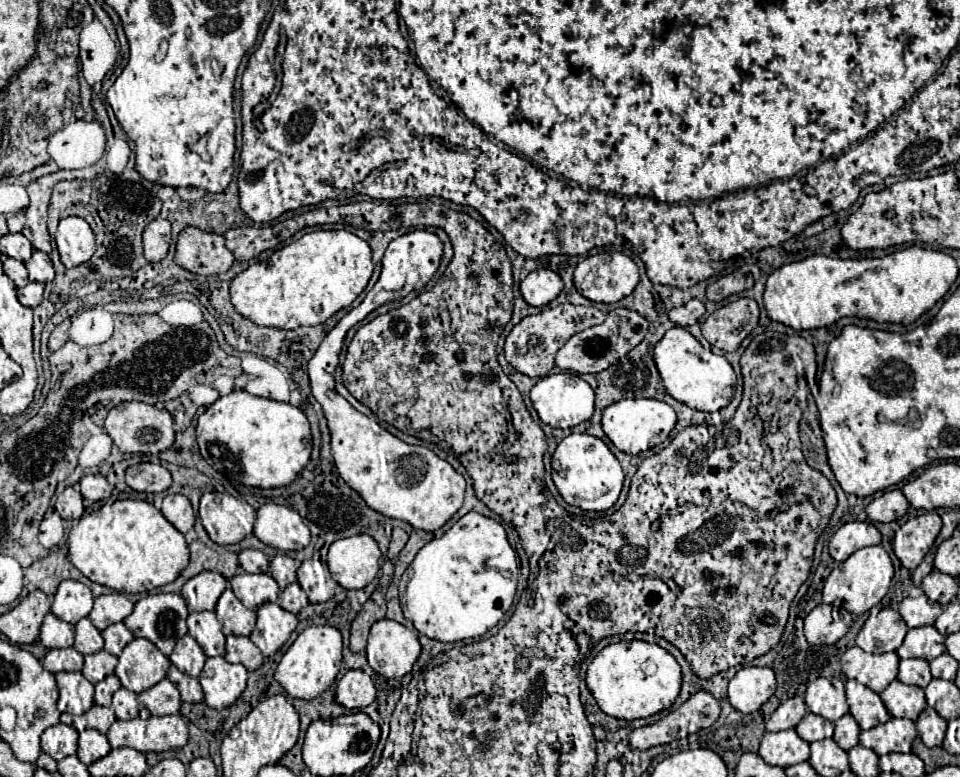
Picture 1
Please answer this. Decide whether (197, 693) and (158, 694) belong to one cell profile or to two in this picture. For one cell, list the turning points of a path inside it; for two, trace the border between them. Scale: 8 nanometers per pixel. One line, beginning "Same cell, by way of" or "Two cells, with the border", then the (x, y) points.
Two cells, with the border (166, 678), (169, 678), (175, 684), (175, 687), (177, 687), (177, 689), (179, 690), (182, 702)

